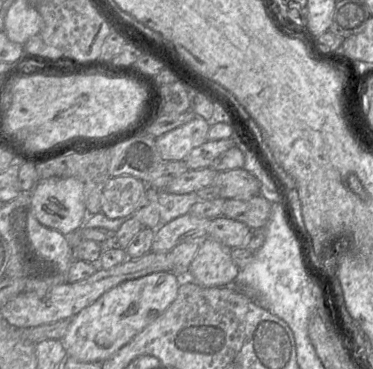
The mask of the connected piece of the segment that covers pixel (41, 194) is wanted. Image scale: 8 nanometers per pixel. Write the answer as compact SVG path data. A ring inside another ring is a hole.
M50 177L39 180L31 191L32 209L45 227L70 235L88 216L83 183L74 177Z

